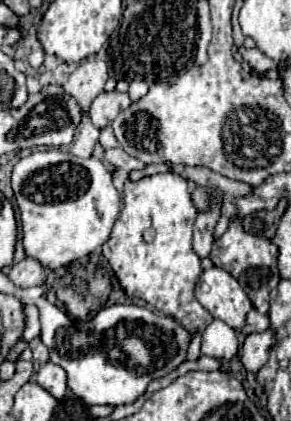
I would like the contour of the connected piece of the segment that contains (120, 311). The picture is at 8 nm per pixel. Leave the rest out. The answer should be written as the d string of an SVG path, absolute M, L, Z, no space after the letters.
M44 297L40 299L34 299L38 309L40 309L40 323L42 323L42 343L50 349L50 361L60 365L66 373L68 373L68 387L86 403L86 405L130 405L134 403L138 397L144 395L146 387L150 385L150 381L154 379L160 379L168 373L172 373L174 369L178 369L186 357L188 357L188 345L190 345L190 333L182 327L182 361L178 361L178 357L174 357L174 361L170 361L170 369L122 369L124 361L116 361L110 357L108 353L108 337L106 333L110 329L116 329L116 325L120 321L146 321L148 313L144 307L138 307L138 305L114 305L114 307L108 307L104 311L100 311L92 321L74 321L70 315L66 315L64 311L60 311L56 305L50 305Z

